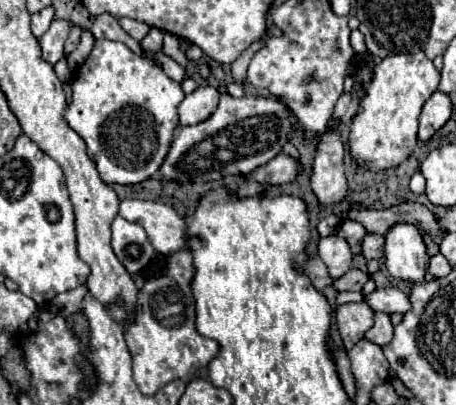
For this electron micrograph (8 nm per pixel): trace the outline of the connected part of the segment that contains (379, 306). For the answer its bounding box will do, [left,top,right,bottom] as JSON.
[365,288,409,314]

